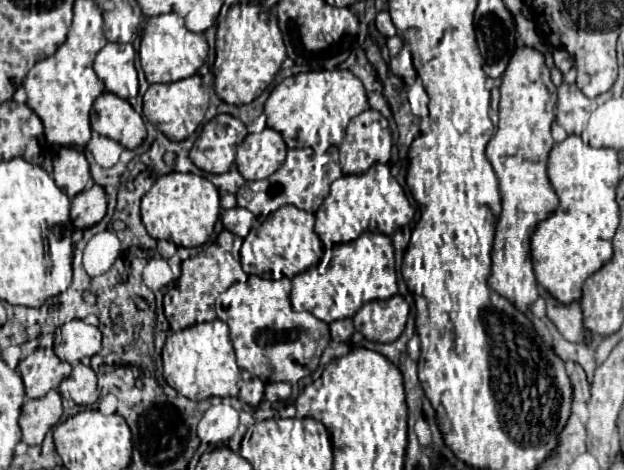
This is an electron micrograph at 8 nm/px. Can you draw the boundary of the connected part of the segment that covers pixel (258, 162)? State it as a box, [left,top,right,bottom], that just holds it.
[236,128,286,180]

